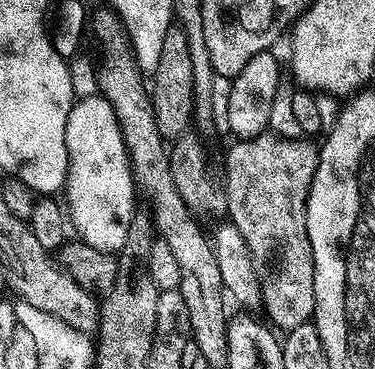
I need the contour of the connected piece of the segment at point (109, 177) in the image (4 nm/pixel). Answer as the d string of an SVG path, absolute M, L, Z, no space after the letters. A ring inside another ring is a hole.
M102 95L80 97L69 111L69 119L65 123L65 147L67 148L67 184L65 209L69 214L70 224L77 232L78 240L89 247L97 247L102 253L118 254L125 243L125 234L129 231L129 219L133 219L133 211L137 204L137 186L131 175L131 160L123 142L123 135L117 115L113 107L109 107L109 99Z

